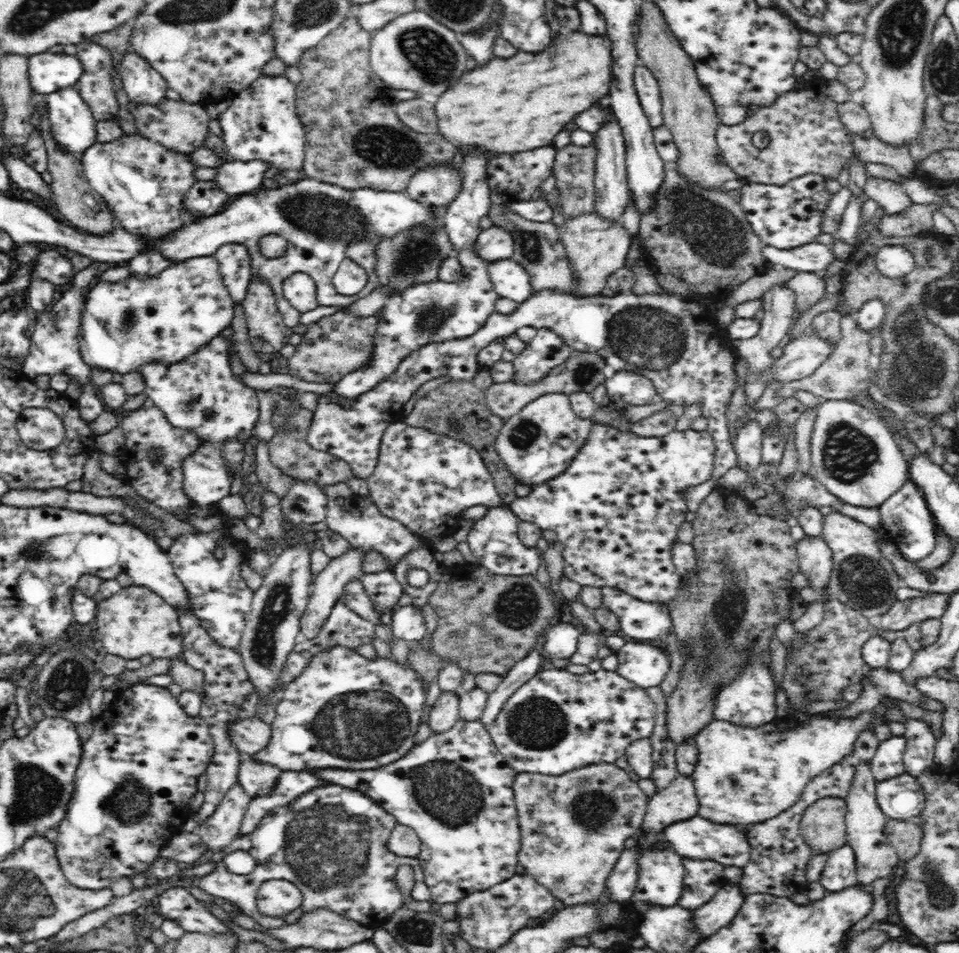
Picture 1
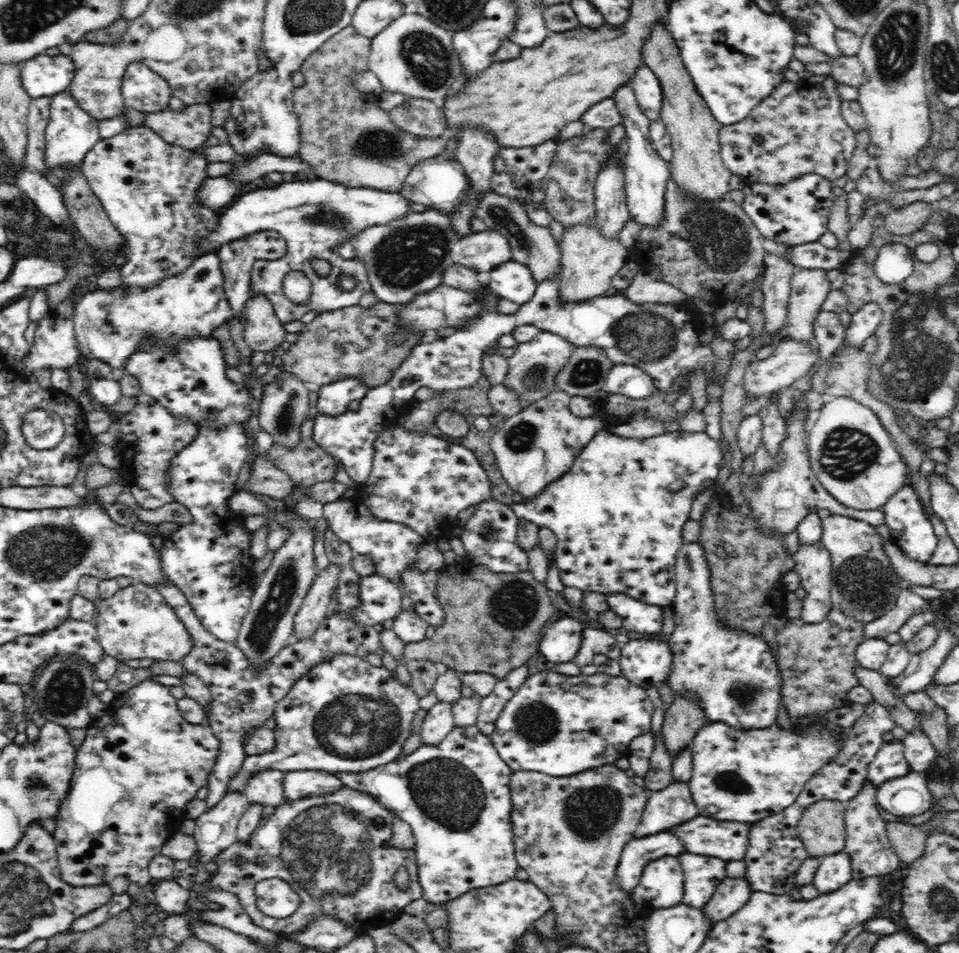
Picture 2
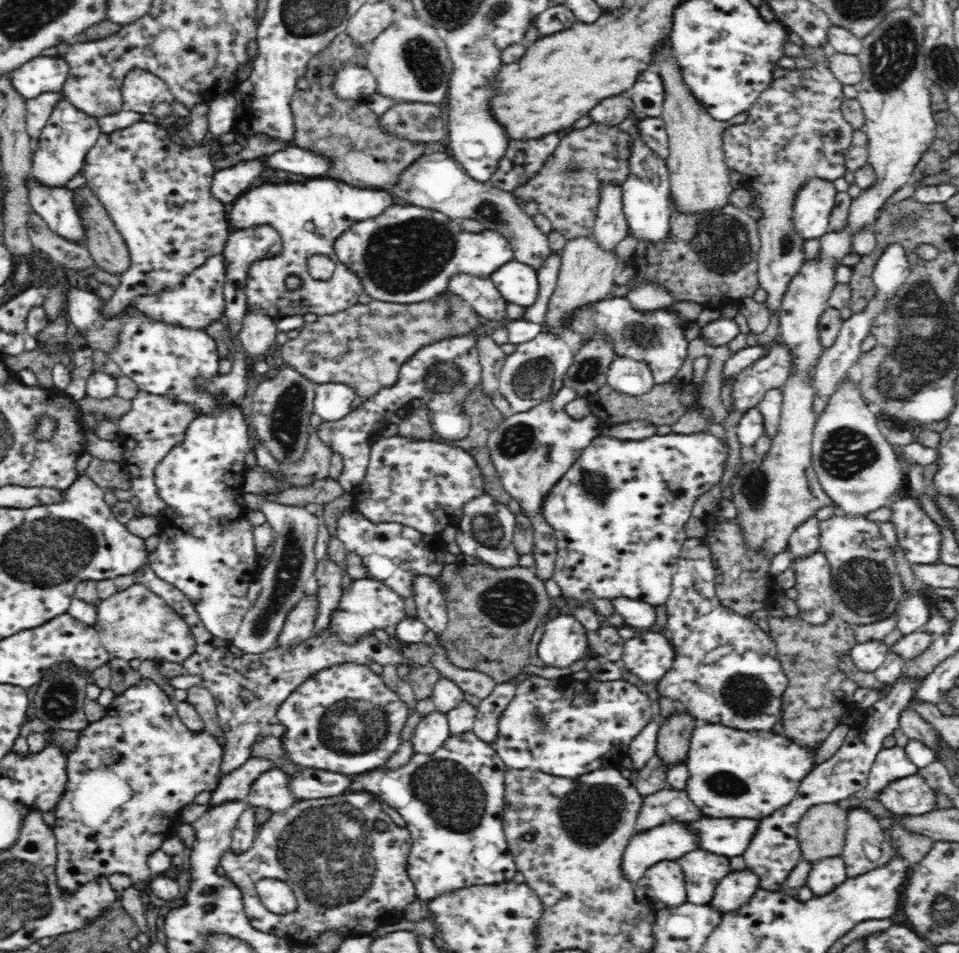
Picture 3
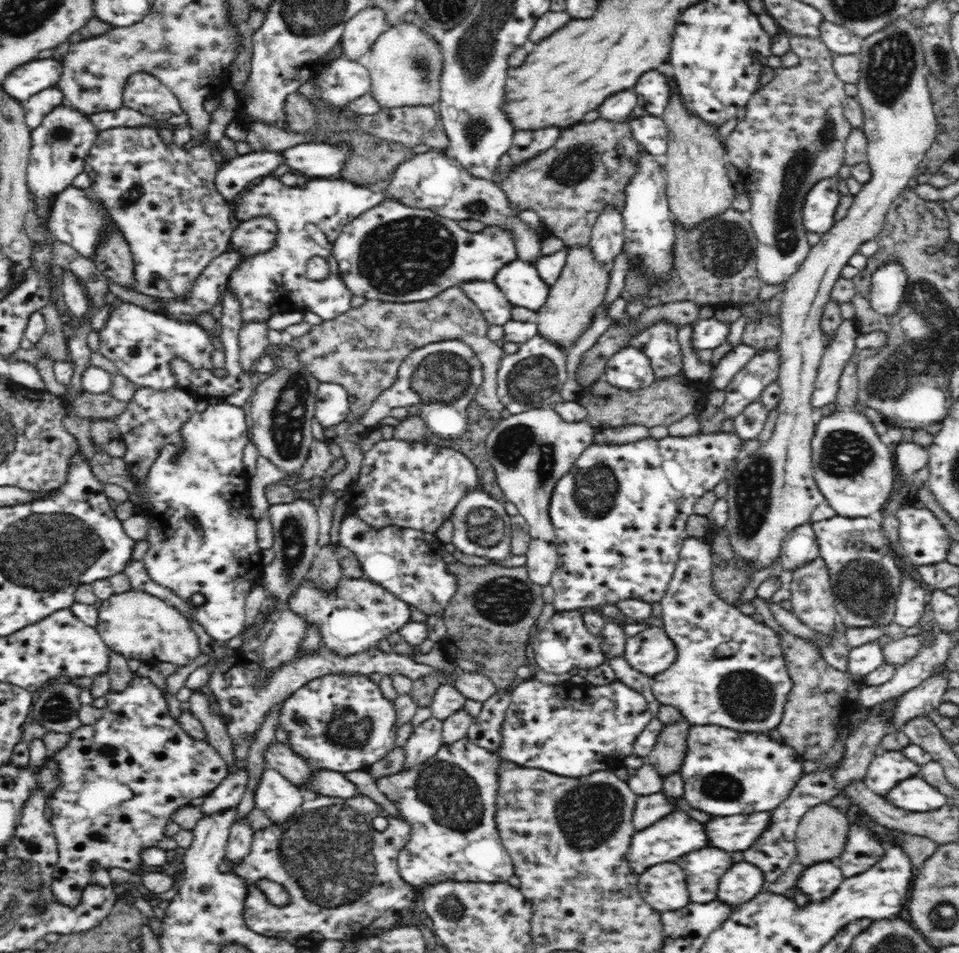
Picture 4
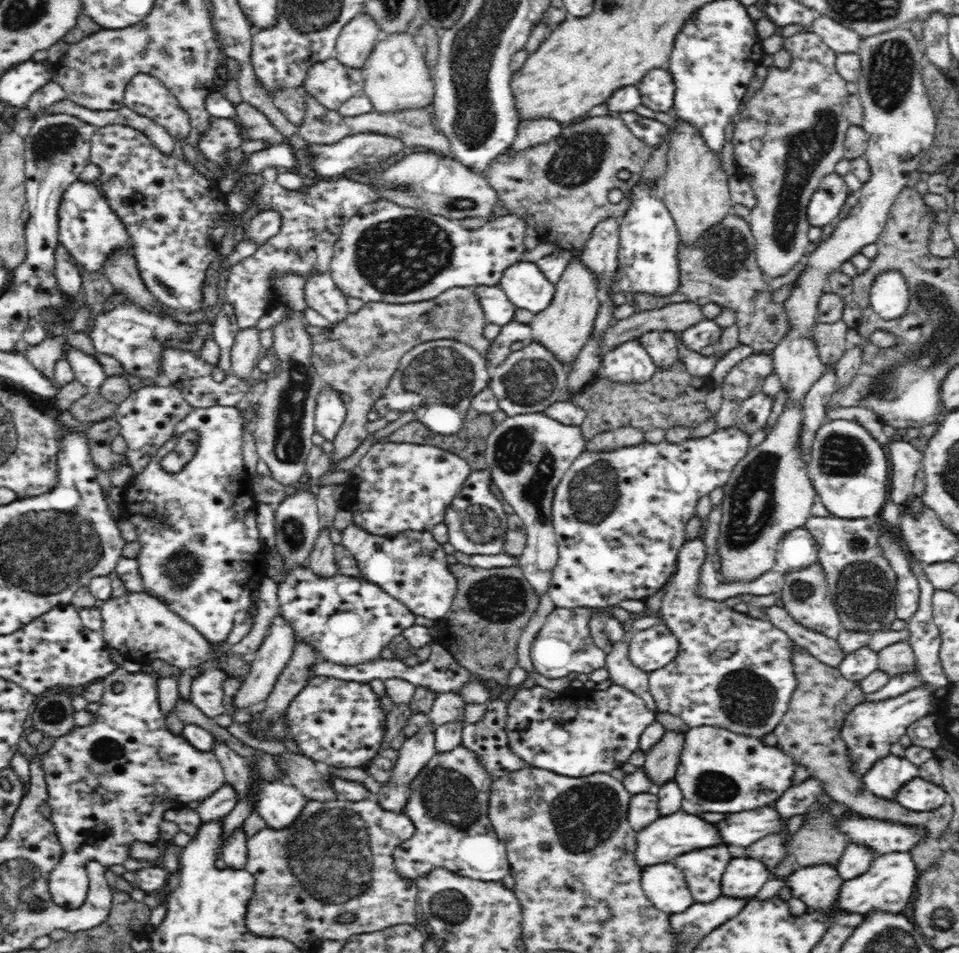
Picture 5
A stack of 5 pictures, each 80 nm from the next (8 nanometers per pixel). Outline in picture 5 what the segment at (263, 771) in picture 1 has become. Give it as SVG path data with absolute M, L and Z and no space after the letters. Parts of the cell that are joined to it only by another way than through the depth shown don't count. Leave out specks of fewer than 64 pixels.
M284 781L262 782L256 810L267 827L280 830L290 827L306 807L308 799Z

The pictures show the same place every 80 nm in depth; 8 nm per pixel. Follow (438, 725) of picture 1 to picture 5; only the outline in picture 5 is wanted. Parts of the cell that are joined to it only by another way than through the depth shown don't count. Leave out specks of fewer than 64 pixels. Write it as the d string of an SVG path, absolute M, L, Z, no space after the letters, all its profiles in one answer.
M430 721L413 736L408 737L398 750L398 761L388 782L382 783L376 794L369 797L389 812L403 812L409 785L436 755L436 726Z

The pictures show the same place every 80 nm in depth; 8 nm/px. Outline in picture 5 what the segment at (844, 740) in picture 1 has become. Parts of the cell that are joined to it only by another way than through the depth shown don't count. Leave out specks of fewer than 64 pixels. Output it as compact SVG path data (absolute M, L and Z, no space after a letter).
M710 726L690 728L685 732L684 743L680 764L678 764L673 780L678 783L678 787L682 791L681 810L690 815L701 816L704 812L728 815L754 811L756 808L774 807L783 793L792 787L794 772L798 768L798 764L794 763L794 758L774 745L766 745L762 738L740 735L725 728Z

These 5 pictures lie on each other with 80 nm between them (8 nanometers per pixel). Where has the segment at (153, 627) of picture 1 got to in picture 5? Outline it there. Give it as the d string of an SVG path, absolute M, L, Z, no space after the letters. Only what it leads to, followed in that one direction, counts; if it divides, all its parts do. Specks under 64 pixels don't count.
M128 592L118 598L110 597L102 604L100 614L102 636L128 660L160 659L181 670L192 670L223 652L212 649L212 643L194 625L150 594Z

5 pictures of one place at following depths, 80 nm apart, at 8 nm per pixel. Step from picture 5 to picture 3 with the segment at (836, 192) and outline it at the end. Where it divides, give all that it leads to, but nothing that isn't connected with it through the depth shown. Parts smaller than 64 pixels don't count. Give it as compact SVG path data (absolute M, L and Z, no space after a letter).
M810 179L794 196L792 221L798 237L820 238L830 232L830 214L836 206L836 188L831 180Z

